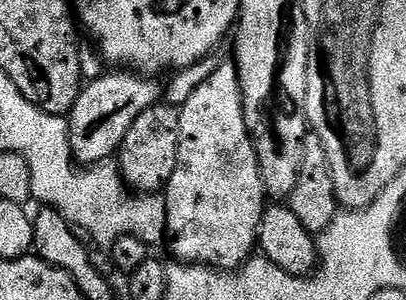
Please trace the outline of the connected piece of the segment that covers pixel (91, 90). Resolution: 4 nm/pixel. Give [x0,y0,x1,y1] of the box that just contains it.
[67,72,163,167]

